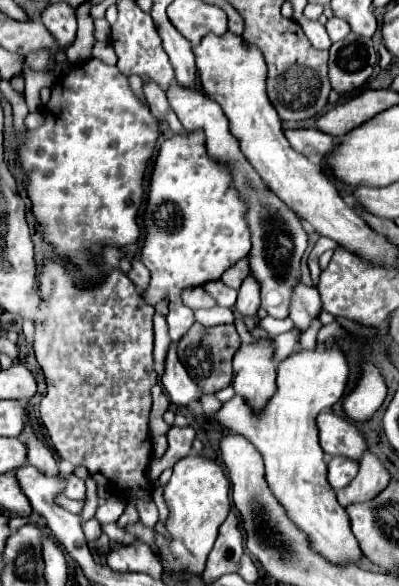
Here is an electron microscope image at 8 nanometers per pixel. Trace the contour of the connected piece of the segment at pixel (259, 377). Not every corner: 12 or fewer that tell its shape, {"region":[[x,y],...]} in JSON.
{"region":[[275,342],[241,344],[231,386],[261,410],[275,392]]}

